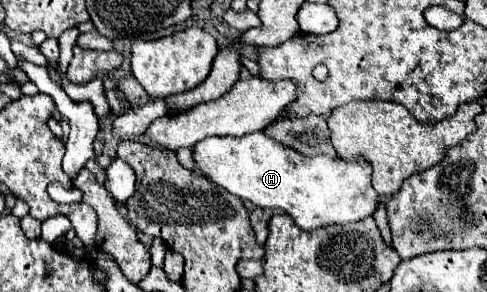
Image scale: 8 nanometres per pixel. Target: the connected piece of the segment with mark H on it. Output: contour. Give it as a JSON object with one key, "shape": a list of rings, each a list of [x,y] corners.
{"shape":[[[254,132],[240,138],[206,138],[194,146],[194,160],[214,184],[260,208],[284,210],[306,232],[330,224],[360,222],[372,216],[378,206],[378,194],[372,188],[372,166],[362,156],[352,160],[304,156],[274,142],[264,132]]]}

